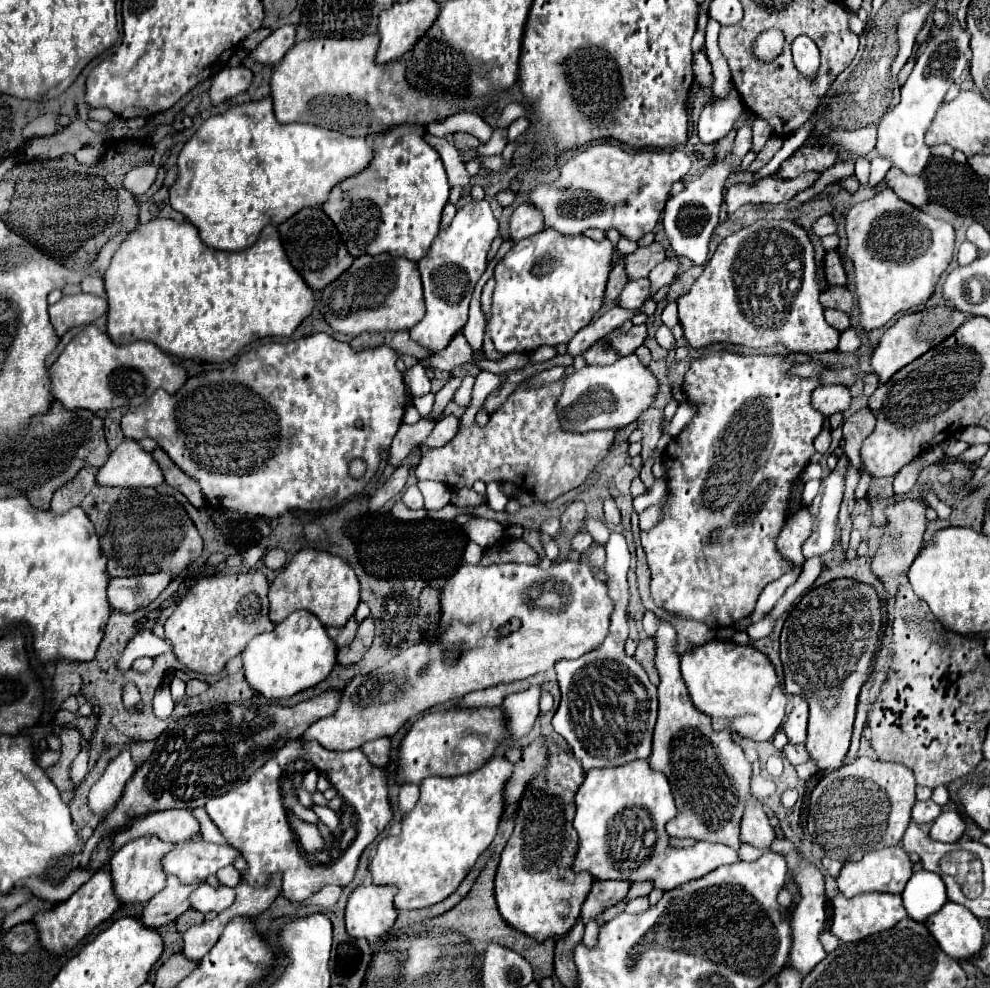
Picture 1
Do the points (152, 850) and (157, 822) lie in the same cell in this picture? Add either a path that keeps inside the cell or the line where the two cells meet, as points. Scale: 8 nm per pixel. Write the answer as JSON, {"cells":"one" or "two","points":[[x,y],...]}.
{"cells":"two","points":[[109,855],[114,854],[126,843],[134,841],[134,839],[141,839],[142,837],[158,837],[159,840],[175,844]]}

